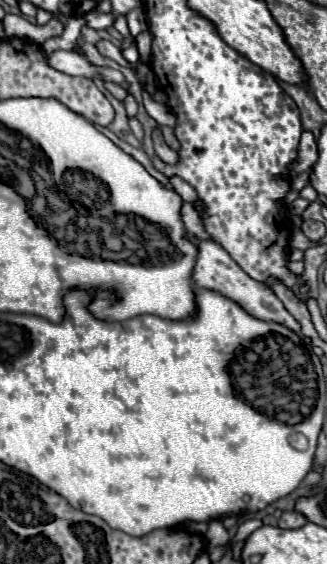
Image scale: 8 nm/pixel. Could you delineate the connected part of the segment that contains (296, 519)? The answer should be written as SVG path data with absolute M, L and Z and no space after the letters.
M284 512L278 520L278 526L284 530L296 530L306 524L306 518L300 512Z

